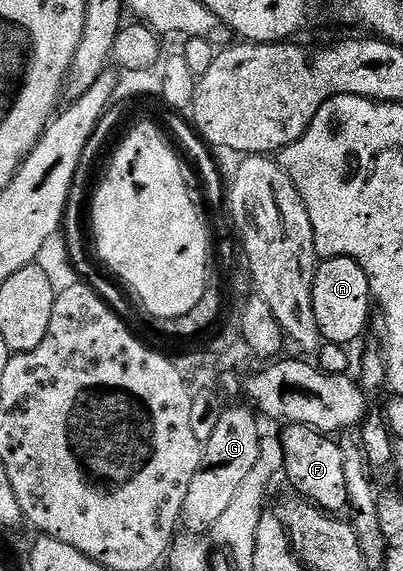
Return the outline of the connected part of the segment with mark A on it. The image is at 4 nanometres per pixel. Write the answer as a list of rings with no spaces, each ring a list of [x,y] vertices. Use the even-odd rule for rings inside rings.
[[[328,257],[320,260],[315,271],[313,283],[313,315],[317,315],[317,327],[321,331],[324,342],[332,345],[350,346],[350,341],[355,341],[367,329],[367,320],[373,314],[371,288],[365,271],[351,257]]]

